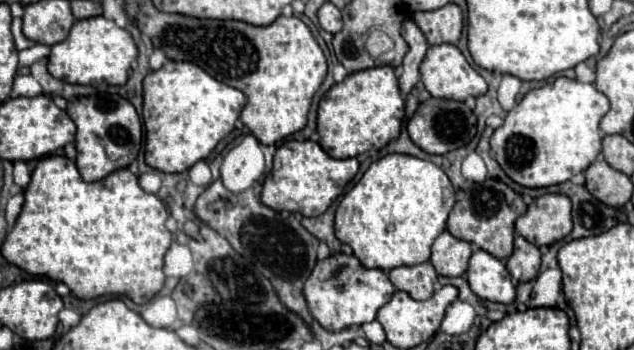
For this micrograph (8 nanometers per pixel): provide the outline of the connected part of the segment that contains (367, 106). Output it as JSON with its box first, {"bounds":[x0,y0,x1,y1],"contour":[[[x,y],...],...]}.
{"bounds":[317,65,405,159],"contour":[[[381,65],[367,71],[357,71],[335,83],[319,101],[317,133],[319,145],[335,159],[357,157],[369,149],[381,149],[391,139],[399,137],[403,121],[405,97],[397,87],[393,67]]]}

